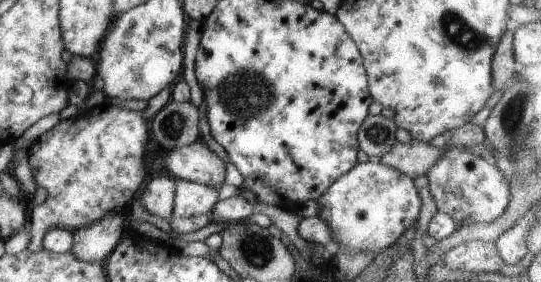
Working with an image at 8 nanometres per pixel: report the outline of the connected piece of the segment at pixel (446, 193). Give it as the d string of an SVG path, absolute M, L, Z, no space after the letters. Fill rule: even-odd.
M455 145L444 150L436 164L426 170L426 178L437 212L450 216L456 228L492 223L500 218L510 200L506 180L494 163Z

